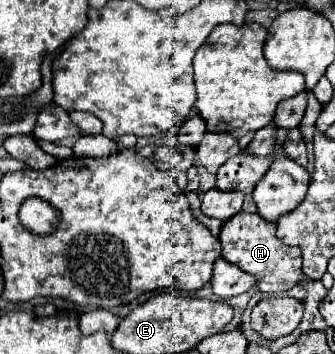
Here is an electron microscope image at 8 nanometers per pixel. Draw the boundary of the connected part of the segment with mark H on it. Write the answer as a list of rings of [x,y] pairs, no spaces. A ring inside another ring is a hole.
[[[239,212],[233,218],[229,218],[221,228],[219,242],[223,248],[223,258],[239,266],[241,270],[253,274],[257,278],[257,290],[261,292],[283,292],[303,280],[301,250],[295,246],[283,244],[275,236],[275,224],[263,222],[259,214]]]

